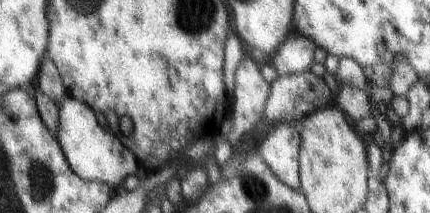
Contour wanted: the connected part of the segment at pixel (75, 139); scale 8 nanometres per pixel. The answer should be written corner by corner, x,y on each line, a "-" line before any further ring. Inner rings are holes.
69,94
58,104
59,132
56,136
63,149
65,158
75,174
84,181
99,181
109,188
117,188
123,180
140,169
135,155
123,146
123,143
109,131
105,131
97,118
94,110
88,104
79,102

